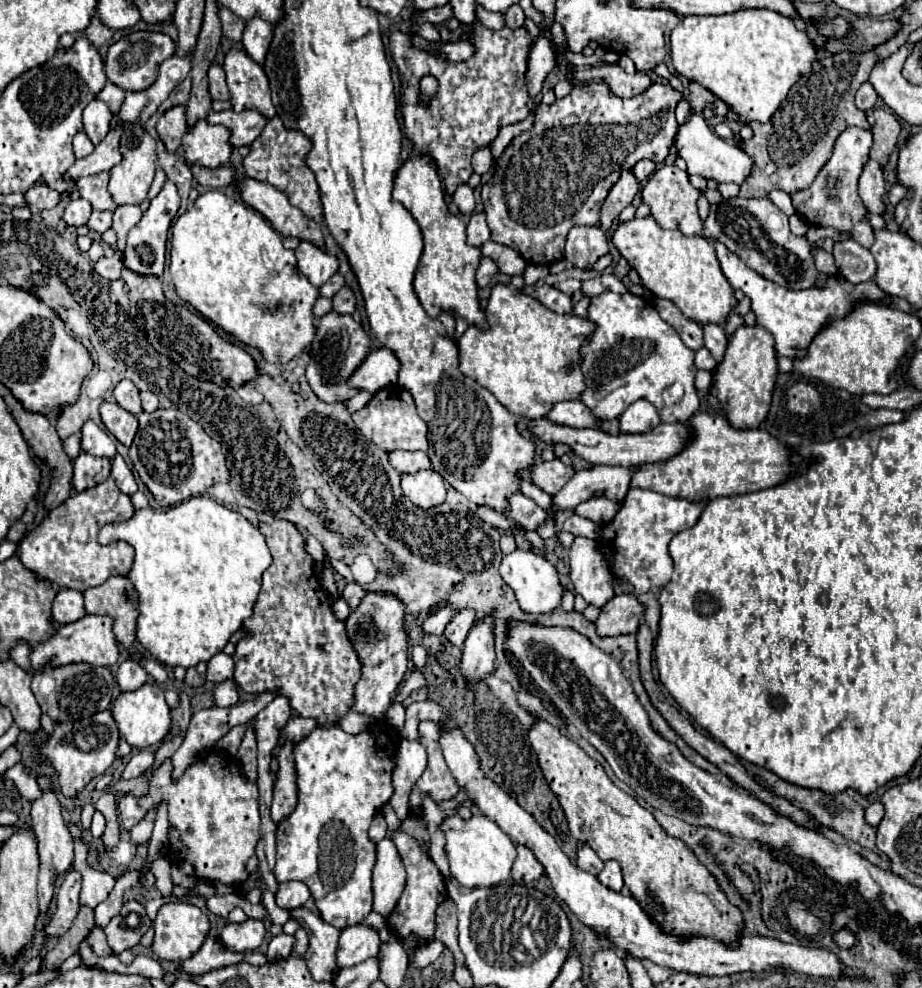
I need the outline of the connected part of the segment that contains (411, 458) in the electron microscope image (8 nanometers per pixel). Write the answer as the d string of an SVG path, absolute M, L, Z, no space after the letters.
M392 451L390 463L398 473L416 473L420 469L430 469L430 459L422 451Z

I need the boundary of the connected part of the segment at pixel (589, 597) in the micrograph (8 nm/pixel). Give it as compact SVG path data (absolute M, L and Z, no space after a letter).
M574 539L570 549L570 577L576 593L582 595L588 605L600 609L614 597L614 577L610 577L606 557L592 539Z

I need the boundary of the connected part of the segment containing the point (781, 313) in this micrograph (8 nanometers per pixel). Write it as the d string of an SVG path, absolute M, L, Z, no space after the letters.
M714 243L716 257L720 261L720 269L734 291L742 291L744 297L752 303L752 313L756 315L756 325L766 329L774 337L774 347L778 355L798 357L806 353L808 343L820 331L820 327L828 321L828 317L842 317L848 313L854 299L872 299L878 301L884 293L874 285L874 281L852 285L842 277L830 277L826 289L804 289L792 291L782 289L782 285L764 279L762 275L754 273L748 265L744 265L734 253L730 253L722 243Z

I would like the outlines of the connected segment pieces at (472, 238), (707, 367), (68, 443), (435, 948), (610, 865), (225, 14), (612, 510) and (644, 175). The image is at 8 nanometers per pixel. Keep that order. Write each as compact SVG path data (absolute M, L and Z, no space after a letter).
M474 213L470 217L470 223L466 227L468 235L468 245L482 247L490 239L490 227L486 225L486 215L484 213Z
M704 347L696 353L696 361L694 363L696 363L698 369L704 369L704 371L714 371L714 367L716 367L714 357L710 357L710 351L704 349Z
M78 433L64 439L64 451L70 455L70 459L78 457L78 453L80 453L80 435Z
M432 941L430 945L418 947L410 957L410 969L424 969L424 967L432 965L442 955L442 951L444 951L442 941Z
M604 861L604 869L598 875L598 881L602 885L606 885L612 891L620 891L624 881L622 881L622 873L620 873L620 865L616 861Z
M226 7L218 9L218 17L222 21L224 37L230 39L230 41L240 41L242 39L242 19Z
M588 499L588 501L580 503L574 509L574 513L580 517L586 517L598 525L606 525L618 513L618 503L610 501L610 499Z
M642 159L642 161L638 161L638 163L634 165L632 173L636 175L638 181L646 181L646 179L654 173L654 169L656 169L656 163L654 163L654 161L650 161L650 159Z

